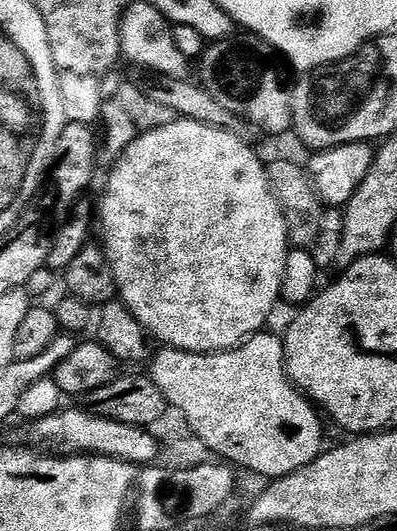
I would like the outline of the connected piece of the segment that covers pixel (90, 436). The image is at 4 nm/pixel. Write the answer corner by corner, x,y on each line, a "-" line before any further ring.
66,406
53,412
48,418
40,418
27,423
25,443
63,458
89,454
116,458
125,464
135,466
150,466
159,459
160,445
153,431
128,426
124,422
112,422
108,418
100,418
81,407
78,408

